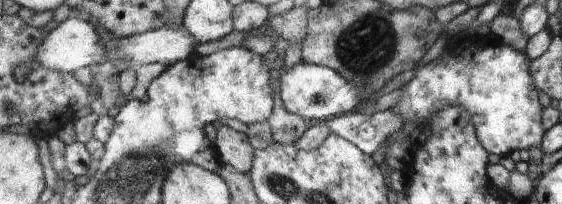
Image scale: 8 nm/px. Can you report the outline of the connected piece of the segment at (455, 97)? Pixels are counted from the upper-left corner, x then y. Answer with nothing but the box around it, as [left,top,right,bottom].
[391,33,546,157]

